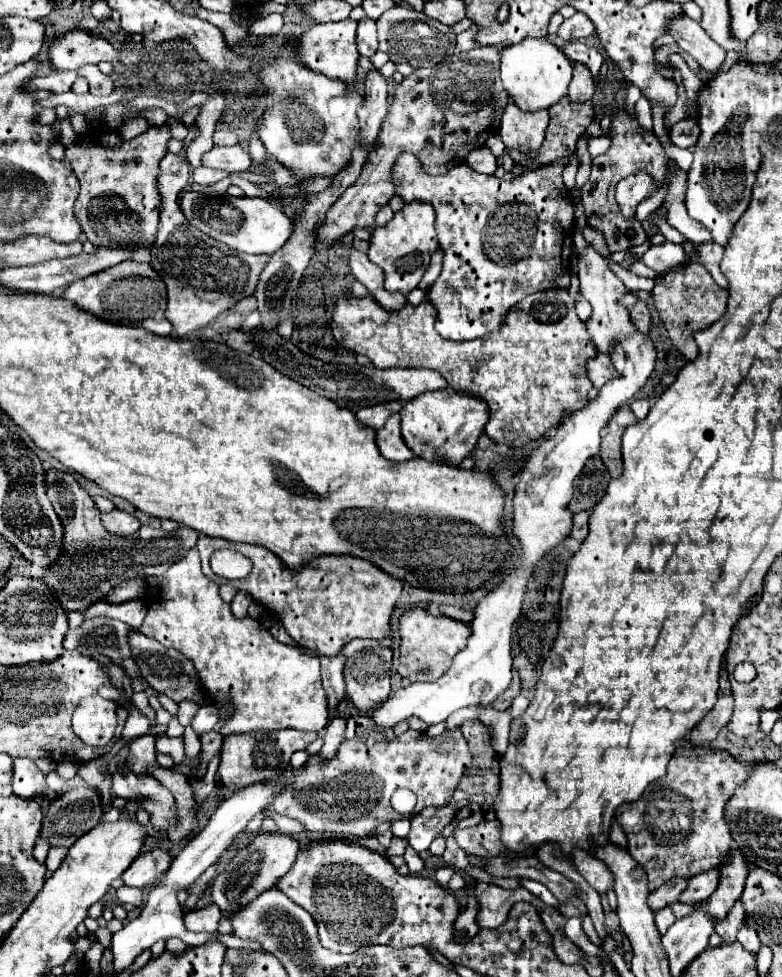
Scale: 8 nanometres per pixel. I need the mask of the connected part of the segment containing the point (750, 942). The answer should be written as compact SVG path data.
M746 922L740 926L740 930L738 930L738 934L736 934L736 940L738 940L746 950L752 950L754 954L756 954L758 948L760 948L760 940L758 940L756 930L754 930L752 926L748 926Z

